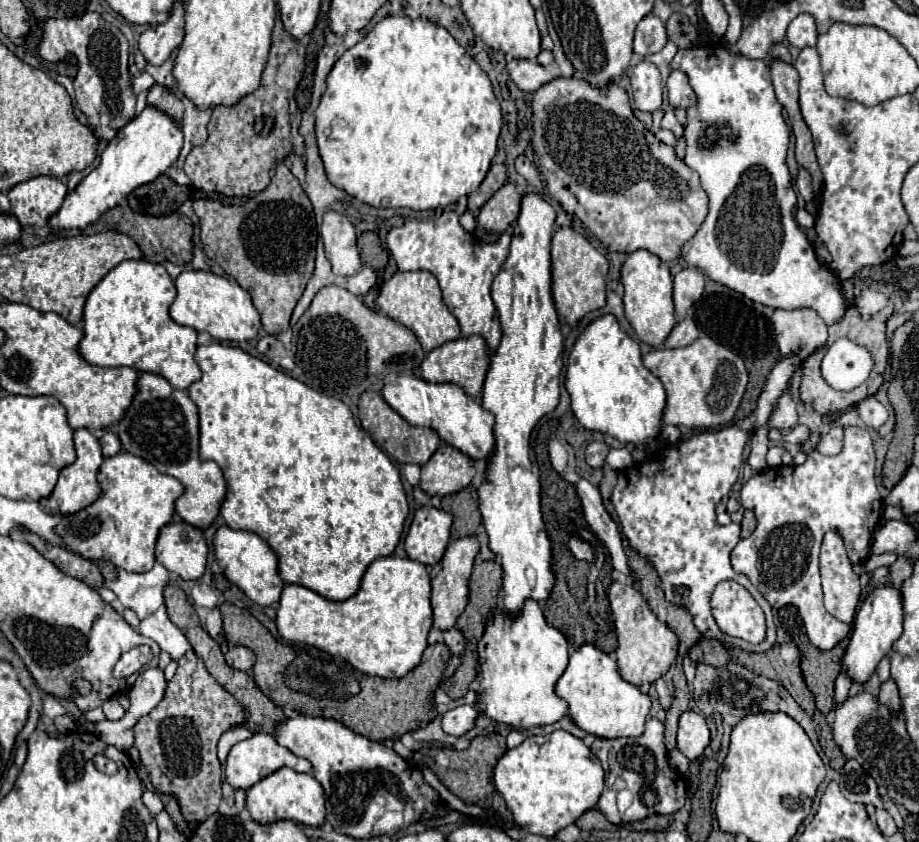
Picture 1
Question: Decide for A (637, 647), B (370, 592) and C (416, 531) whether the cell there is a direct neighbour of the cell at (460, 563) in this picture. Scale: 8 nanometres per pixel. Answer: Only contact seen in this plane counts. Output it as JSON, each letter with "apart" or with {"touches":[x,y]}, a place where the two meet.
{"A":"apart","B":{"touches":[430,600]},"C":{"touches":[443,553]}}

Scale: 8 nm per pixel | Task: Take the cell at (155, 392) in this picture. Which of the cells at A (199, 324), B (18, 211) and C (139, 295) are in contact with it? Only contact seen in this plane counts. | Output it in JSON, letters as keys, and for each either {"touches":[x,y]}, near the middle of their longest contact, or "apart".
{"A":"apart","B":"apart","C":{"touches":[163,378]}}

